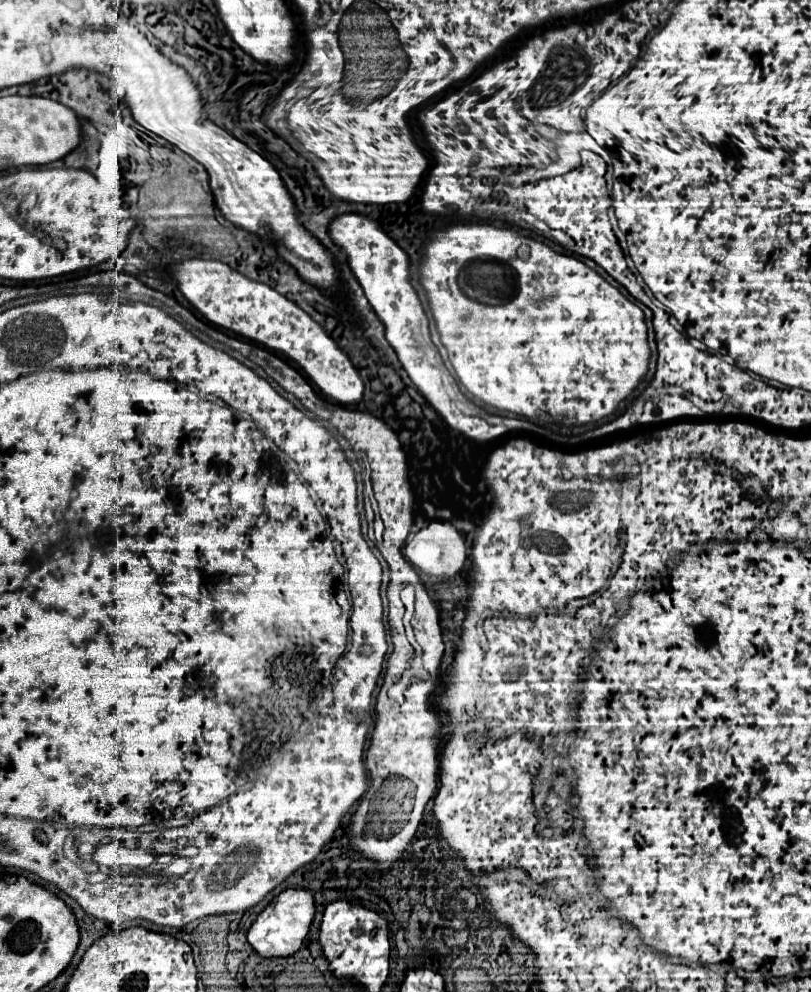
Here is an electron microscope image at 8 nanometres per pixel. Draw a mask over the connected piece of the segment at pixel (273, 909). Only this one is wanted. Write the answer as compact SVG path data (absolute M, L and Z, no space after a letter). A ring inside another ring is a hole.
M285 889L265 907L247 931L247 941L261 957L289 957L303 945L315 915L313 895L305 889Z

